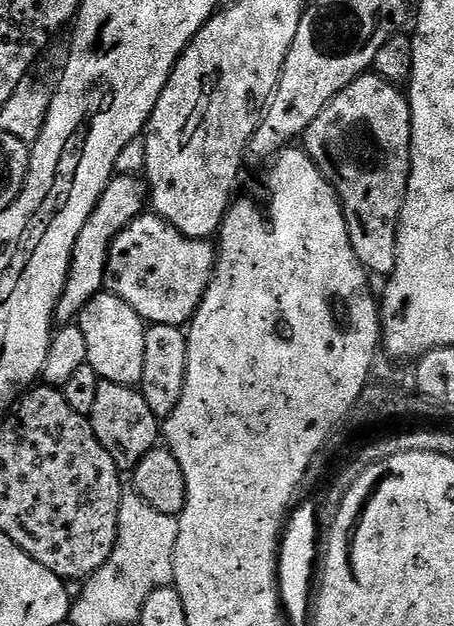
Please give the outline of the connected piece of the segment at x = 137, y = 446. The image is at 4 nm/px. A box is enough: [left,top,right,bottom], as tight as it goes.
[89,382,161,473]

